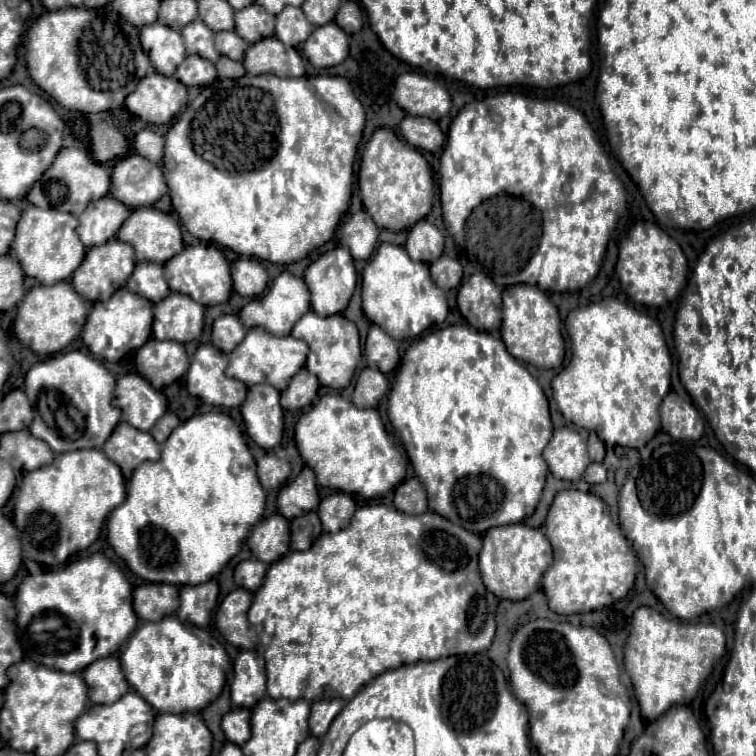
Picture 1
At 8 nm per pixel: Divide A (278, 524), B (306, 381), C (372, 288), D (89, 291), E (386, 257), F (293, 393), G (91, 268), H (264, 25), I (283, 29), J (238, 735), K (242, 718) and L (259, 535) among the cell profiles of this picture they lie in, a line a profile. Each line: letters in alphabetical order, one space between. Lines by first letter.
A L
B F
C E
D G
H
I
J K

